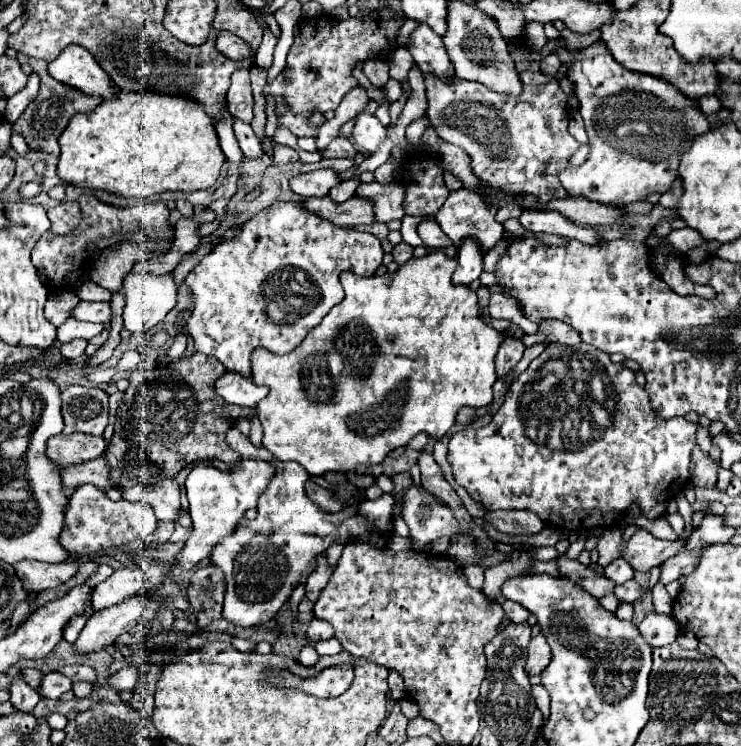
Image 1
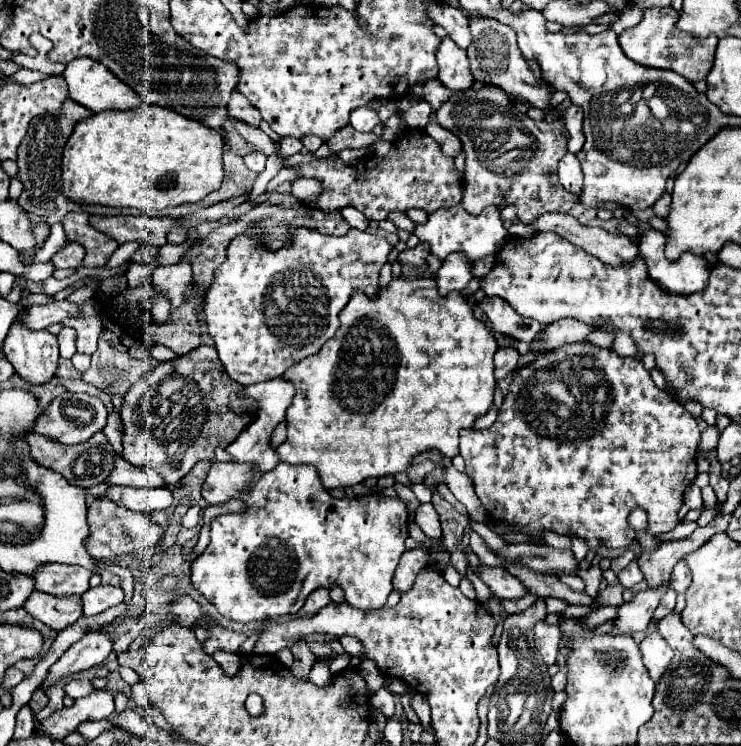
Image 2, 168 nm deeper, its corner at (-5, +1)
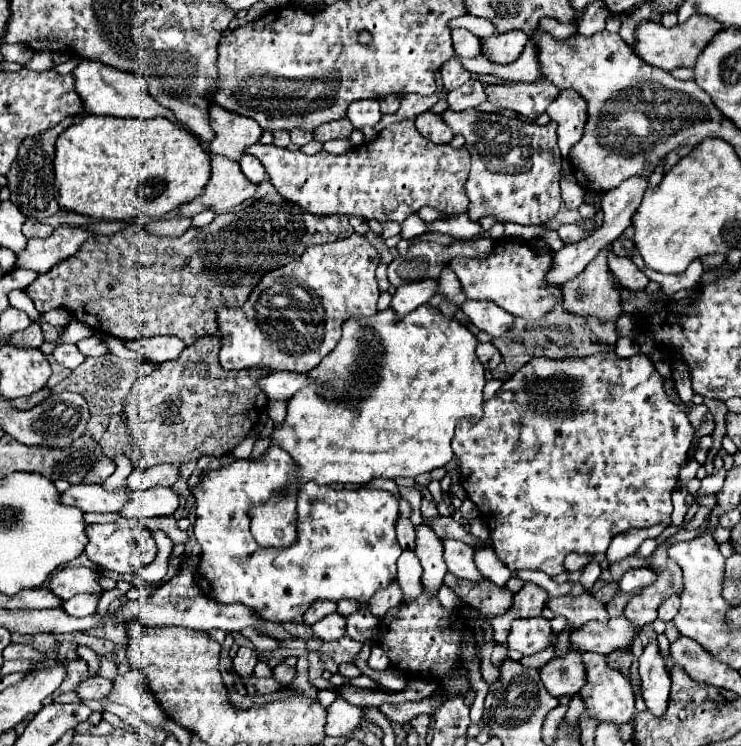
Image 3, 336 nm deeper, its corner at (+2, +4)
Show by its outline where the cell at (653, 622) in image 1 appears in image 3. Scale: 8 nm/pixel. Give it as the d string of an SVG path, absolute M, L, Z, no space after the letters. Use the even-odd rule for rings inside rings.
M651 640L639 656L639 676L643 682L643 698L647 708L653 714L663 716L669 700L671 680L669 672L665 670L665 658L661 656L655 640Z

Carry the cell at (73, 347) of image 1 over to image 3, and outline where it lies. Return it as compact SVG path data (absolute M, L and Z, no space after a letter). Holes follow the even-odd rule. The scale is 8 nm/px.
M95 336L85 338L85 340L79 340L77 346L79 346L81 354L85 354L85 356L101 356L101 354L107 354L105 344L99 338L95 338Z

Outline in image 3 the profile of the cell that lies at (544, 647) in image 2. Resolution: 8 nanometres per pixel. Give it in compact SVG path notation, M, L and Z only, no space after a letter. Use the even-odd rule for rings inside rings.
M523 618L511 624L509 632L509 648L521 652L523 656L533 656L551 646L553 630L547 618Z

